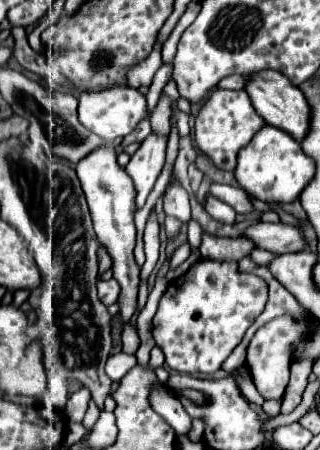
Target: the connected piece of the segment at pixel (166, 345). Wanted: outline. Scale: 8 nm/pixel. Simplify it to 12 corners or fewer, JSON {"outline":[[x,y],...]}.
{"outline":[[201,258],[153,318],[165,366],[213,374],[267,304],[267,282]]}

